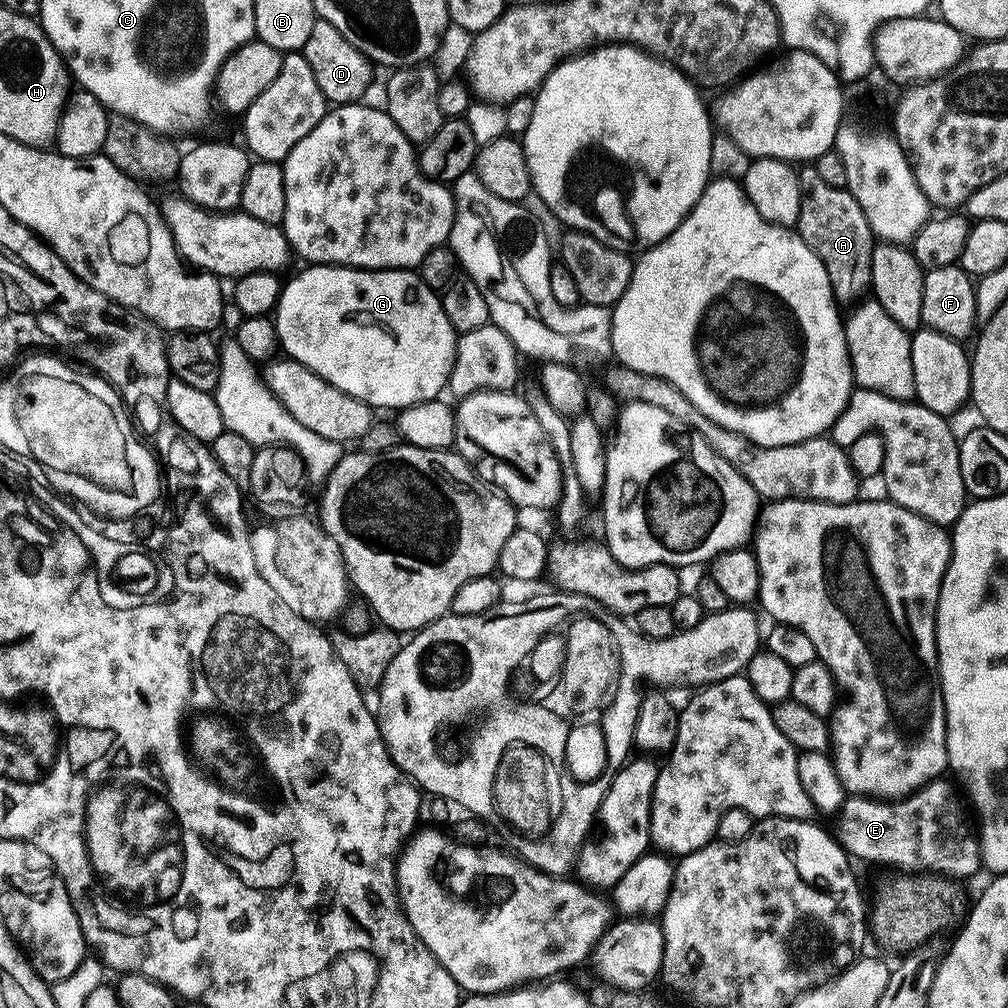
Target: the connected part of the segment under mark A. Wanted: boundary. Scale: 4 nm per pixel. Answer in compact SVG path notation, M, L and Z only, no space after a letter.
M815 166L801 167L796 177L800 187L800 209L794 228L806 242L806 246L810 246L814 254L818 254L822 266L826 266L832 295L837 301L844 302L859 292L867 293L872 282L870 254L874 233L866 222L866 214L862 214L862 206L858 206L847 188L828 185L818 176Z

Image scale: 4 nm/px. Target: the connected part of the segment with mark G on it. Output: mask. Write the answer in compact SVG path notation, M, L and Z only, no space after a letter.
M312 264L304 266L304 269L285 283L280 289L280 300L274 309L274 323L276 326L276 339L279 347L284 348L289 357L297 360L302 366L306 366L314 374L318 374L326 382L338 386L346 394L354 398L363 400L365 404L373 409L392 408L399 410L408 408L412 404L417 404L423 400L434 400L445 391L448 376L452 373L452 363L456 357L456 337L457 332L452 329L450 322L446 318L444 308L440 305L440 296L426 282L412 270L365 270L362 268L349 268L347 266L337 266L334 264Z

